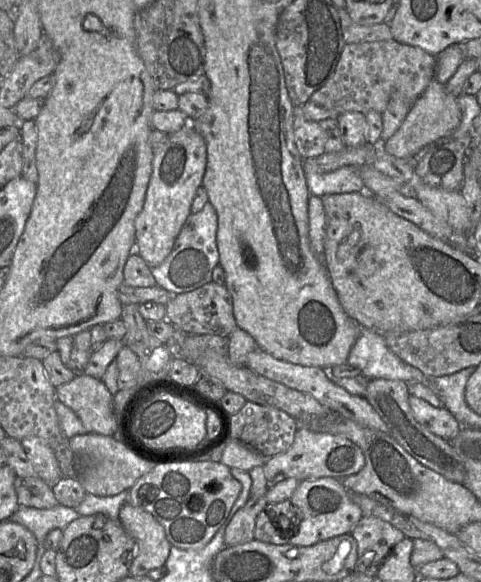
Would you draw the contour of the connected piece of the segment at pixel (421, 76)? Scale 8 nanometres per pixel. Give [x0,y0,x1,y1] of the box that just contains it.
[310,39,437,114]

